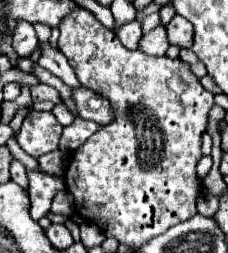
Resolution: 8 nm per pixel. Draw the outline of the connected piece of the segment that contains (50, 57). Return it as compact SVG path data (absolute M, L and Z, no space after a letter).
M41 44L39 48L43 50L43 56L39 58L39 66L43 66L45 70L49 70L57 78L61 78L71 88L81 86L75 72L73 72L73 68L69 66L69 60L65 60L65 56L59 50L53 50L49 44Z

